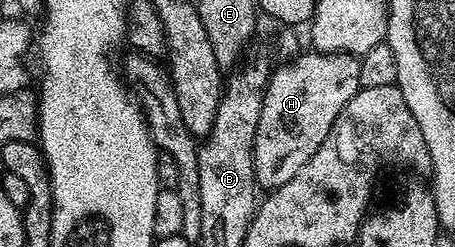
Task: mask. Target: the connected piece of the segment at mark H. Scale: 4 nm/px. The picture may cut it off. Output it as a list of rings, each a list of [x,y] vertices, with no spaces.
[[[300,52],[291,62],[276,65],[270,71],[267,88],[263,92],[263,103],[259,113],[259,123],[255,133],[255,181],[264,191],[270,192],[276,186],[283,186],[325,144],[341,108],[353,100],[360,90],[359,58],[354,54],[321,54]]]

